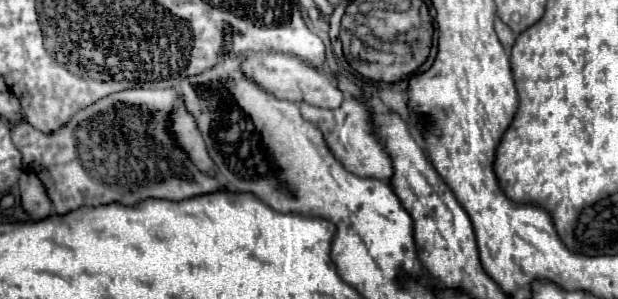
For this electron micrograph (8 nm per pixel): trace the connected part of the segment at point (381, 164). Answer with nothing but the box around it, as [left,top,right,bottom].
[300,97,392,179]

